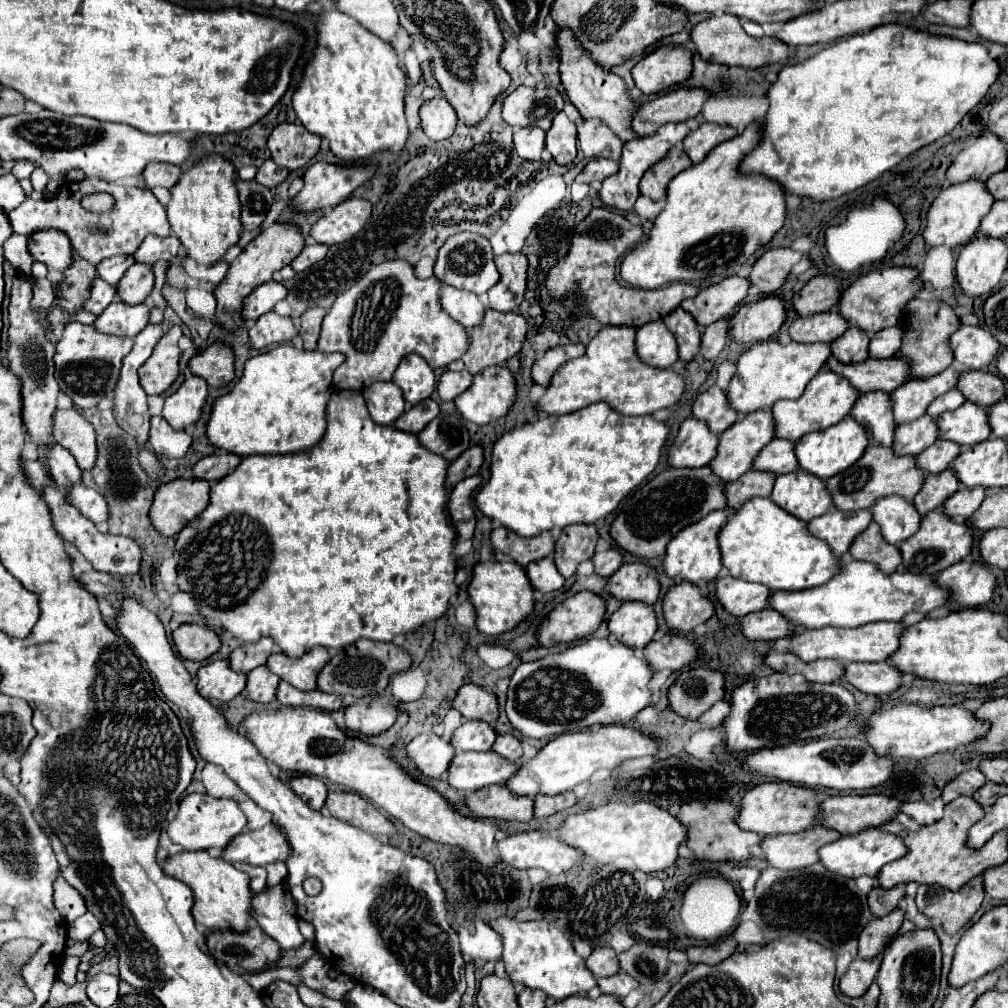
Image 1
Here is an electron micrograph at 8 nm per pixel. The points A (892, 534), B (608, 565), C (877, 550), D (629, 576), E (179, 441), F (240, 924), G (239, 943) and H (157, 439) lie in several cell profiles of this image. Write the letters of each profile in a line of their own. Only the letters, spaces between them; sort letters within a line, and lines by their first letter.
A
B
C
D
E H
F
G

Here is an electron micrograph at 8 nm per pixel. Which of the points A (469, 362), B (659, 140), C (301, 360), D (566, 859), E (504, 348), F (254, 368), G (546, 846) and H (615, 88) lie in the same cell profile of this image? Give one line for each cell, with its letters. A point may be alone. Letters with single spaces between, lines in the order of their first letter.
A E
B
C F
D G
H

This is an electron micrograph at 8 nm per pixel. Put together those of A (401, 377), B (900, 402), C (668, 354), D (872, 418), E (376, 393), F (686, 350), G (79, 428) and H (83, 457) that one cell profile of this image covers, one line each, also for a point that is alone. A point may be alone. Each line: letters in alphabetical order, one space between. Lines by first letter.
A
B
C
D
E
F
G H

